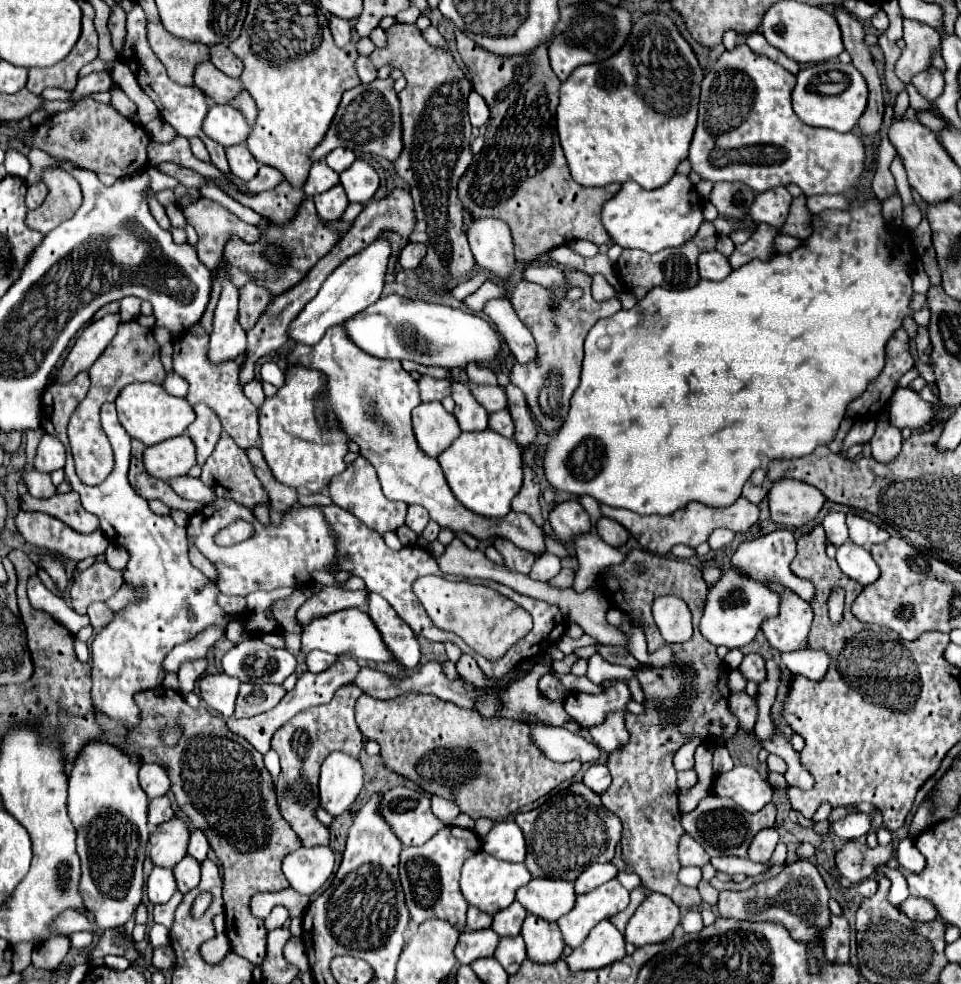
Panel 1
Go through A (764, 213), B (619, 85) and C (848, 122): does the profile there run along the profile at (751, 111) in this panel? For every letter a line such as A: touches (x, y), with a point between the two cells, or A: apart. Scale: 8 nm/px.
A: touches (770, 188)
B: touches (697, 113)
C: touches (809, 124)

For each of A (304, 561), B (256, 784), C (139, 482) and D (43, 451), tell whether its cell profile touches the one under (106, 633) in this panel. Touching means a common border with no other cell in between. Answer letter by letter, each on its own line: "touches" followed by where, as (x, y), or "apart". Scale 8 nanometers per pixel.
A: touches (217, 586)
B: touches (138, 705)
C: touches (127, 476)
D: touches (62, 444)

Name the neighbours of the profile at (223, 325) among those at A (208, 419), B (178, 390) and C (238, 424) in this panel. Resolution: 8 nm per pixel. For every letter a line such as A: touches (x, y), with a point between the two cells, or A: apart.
A: apart
B: apart
C: touches (209, 360)

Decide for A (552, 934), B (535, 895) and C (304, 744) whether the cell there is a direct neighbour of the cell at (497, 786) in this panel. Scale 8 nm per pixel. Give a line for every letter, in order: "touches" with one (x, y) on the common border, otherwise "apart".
A: apart
B: apart
C: touches (355, 716)

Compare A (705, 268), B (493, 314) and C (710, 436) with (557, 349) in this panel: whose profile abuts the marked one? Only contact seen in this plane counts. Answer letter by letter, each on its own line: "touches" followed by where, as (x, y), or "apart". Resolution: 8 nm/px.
A: apart
B: touches (528, 330)
C: touches (581, 368)

